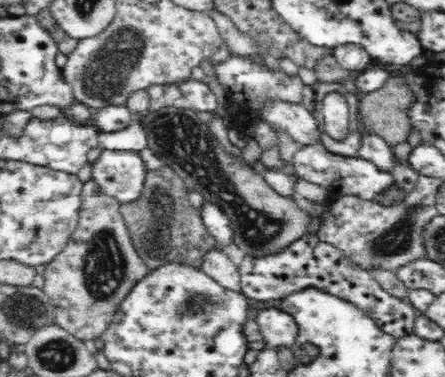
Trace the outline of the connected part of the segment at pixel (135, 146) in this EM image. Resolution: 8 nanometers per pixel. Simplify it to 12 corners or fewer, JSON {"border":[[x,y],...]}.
{"border":[[141,115],[117,132],[99,132],[100,148],[139,152],[148,147]]}

